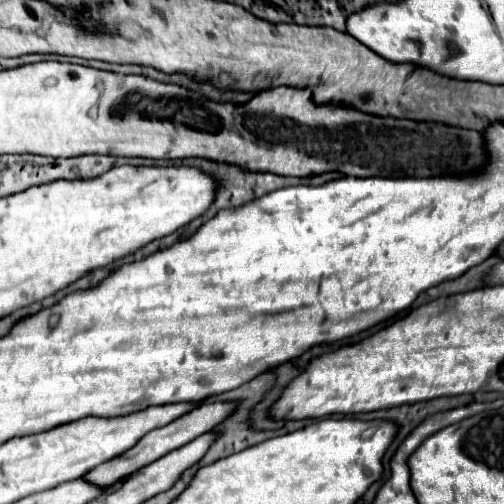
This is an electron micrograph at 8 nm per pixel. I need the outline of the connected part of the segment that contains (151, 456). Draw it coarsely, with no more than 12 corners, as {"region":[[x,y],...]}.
{"region":[[239,402],[203,404],[85,474],[111,486],[211,432]]}

